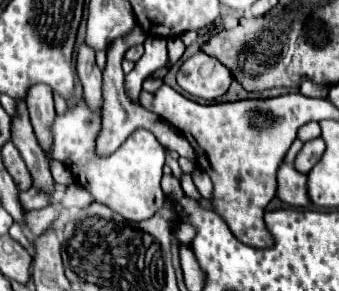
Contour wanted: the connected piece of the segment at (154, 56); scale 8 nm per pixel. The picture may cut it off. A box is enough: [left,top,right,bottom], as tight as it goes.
[126,36,170,103]

